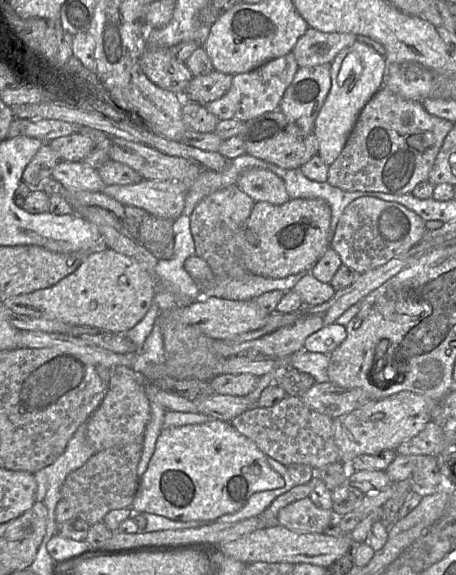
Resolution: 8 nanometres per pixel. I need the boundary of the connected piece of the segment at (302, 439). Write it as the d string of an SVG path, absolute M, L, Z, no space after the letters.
M285 396L271 407L251 406L234 417L230 424L251 439L266 455L281 464L306 464L314 470L340 462L340 451L333 435L333 419L308 408L300 397Z

